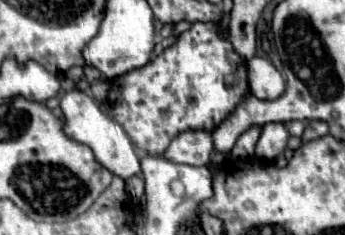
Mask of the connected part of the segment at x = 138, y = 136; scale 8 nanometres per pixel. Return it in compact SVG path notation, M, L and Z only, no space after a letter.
M194 23L188 31L180 33L162 55L152 59L152 63L110 81L108 101L112 115L142 155L144 151L148 151L148 155L162 155L180 131L214 131L250 93L246 61L236 53L230 39L222 37L222 31L226 29L218 23Z

